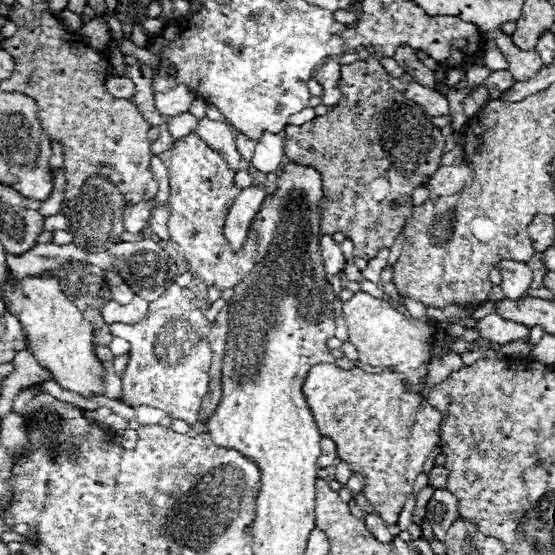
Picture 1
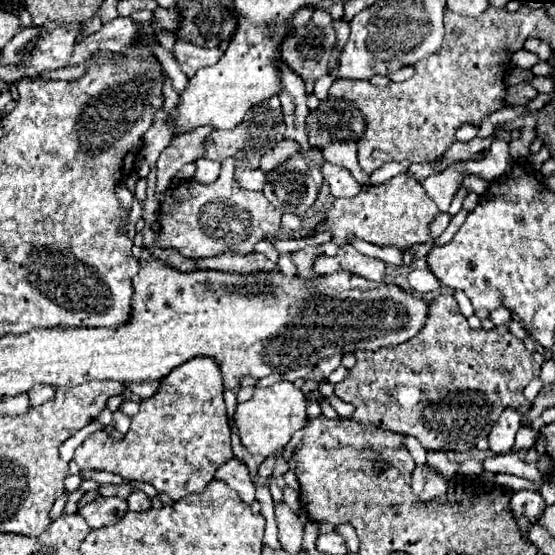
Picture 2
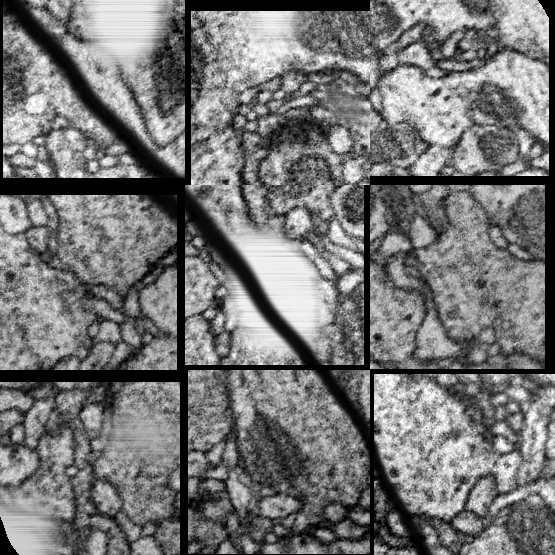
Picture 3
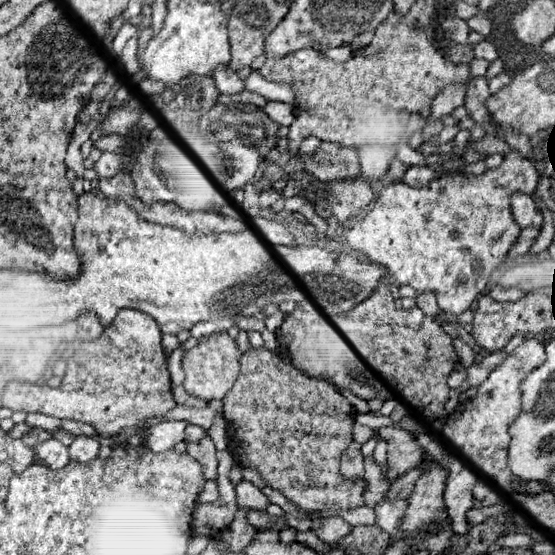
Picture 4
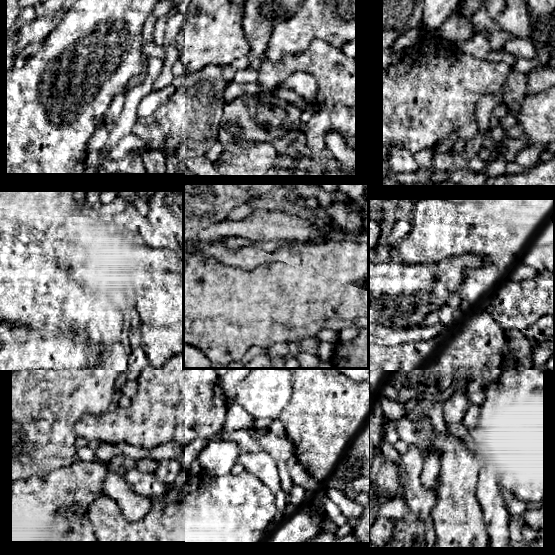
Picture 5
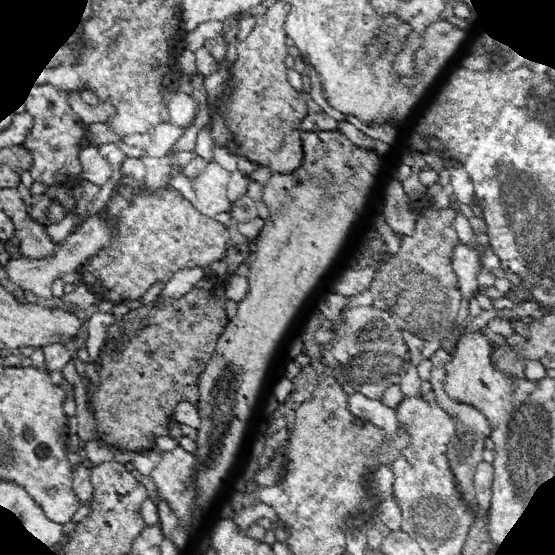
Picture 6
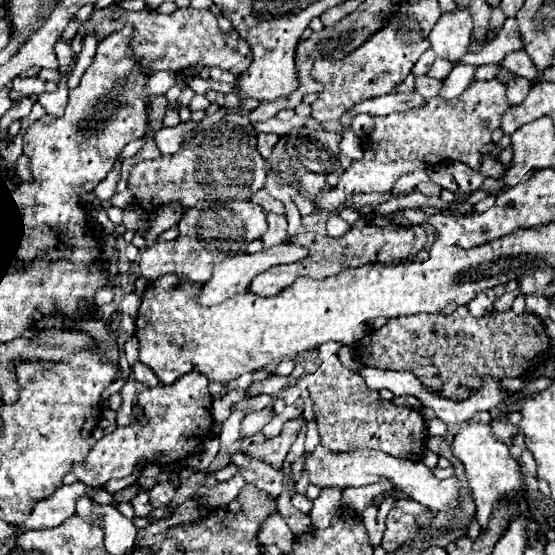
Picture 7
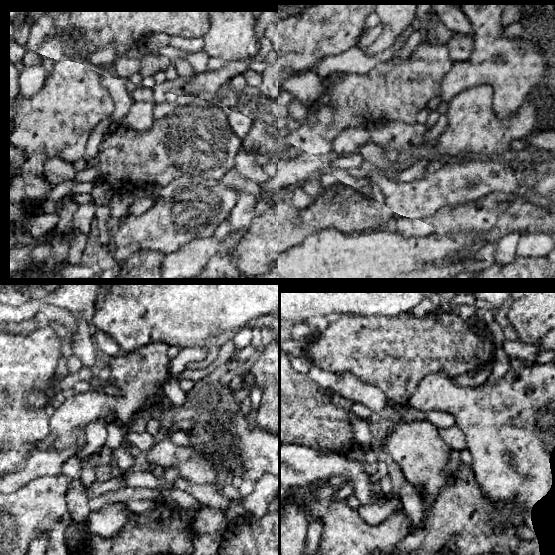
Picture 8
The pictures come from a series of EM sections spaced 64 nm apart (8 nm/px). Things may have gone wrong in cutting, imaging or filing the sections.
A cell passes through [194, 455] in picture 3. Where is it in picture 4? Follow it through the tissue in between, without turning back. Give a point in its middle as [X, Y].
[353, 460]

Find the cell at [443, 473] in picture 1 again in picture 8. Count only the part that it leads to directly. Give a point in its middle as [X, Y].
[122, 459]

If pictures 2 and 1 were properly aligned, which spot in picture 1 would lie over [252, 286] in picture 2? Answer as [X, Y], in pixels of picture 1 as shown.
[246, 325]

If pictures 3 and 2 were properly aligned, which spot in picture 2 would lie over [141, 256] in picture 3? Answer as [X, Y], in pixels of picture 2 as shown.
[215, 429]

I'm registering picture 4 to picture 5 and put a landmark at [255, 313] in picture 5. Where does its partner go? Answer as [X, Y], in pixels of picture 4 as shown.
[209, 285]

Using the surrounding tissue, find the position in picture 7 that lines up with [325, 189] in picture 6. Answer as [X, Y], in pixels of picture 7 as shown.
[197, 340]

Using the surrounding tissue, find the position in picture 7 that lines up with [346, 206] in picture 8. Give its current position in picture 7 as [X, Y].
[382, 236]

